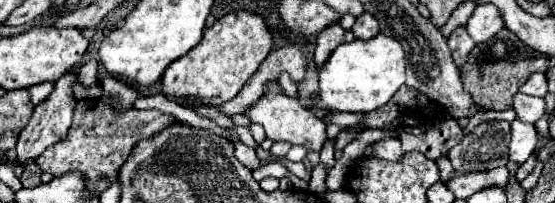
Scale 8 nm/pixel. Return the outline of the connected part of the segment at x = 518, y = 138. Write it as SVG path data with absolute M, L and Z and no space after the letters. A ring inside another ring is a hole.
M513 120L511 122L511 142L509 142L509 160L521 166L535 152L535 146L537 146L535 126Z

